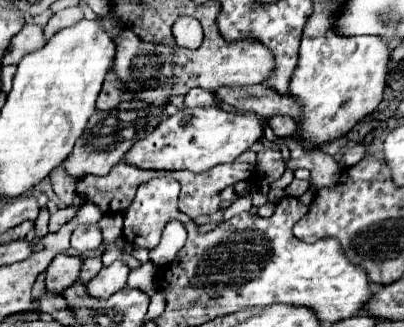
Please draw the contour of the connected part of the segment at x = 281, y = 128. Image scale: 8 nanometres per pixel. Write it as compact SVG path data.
M274 115L268 121L268 125L272 127L272 131L274 131L276 137L292 137L294 131L296 131L296 123L288 115Z

